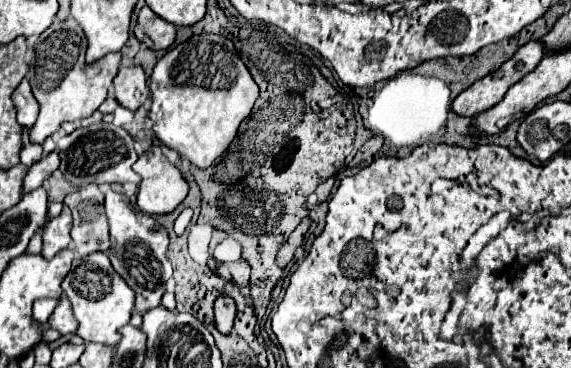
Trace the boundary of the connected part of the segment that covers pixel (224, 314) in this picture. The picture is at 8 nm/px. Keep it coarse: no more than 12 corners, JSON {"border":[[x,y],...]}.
{"border":[[228,296],[214,304],[216,328],[230,334],[236,318],[236,304]]}

